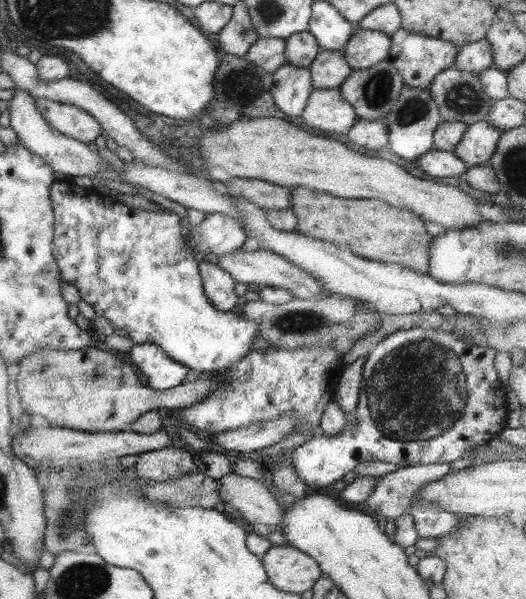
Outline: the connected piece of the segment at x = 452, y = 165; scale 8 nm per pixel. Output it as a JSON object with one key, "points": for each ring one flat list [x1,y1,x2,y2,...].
{"points":[[430,149,416,160,416,168,424,174,439,178,454,178,460,176,467,168,464,163,452,152]]}

